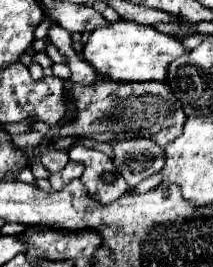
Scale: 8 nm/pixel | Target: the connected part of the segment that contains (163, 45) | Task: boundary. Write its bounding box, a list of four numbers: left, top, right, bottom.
[82,19,186,81]

